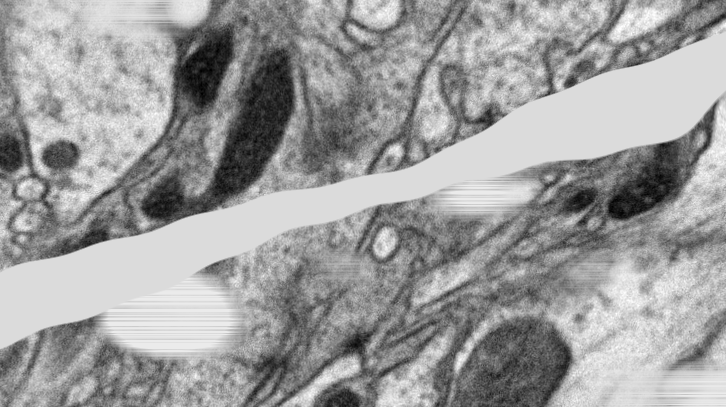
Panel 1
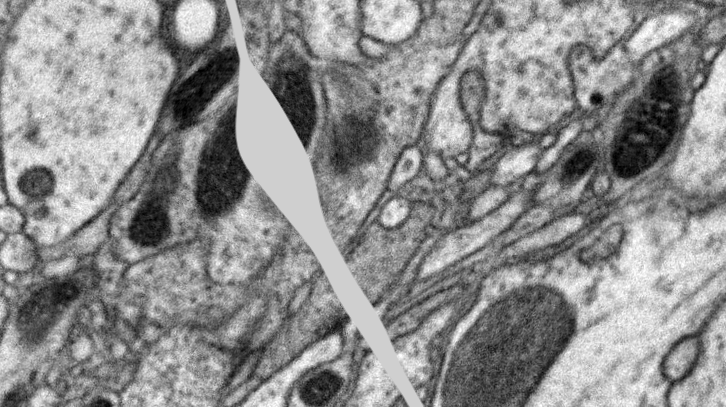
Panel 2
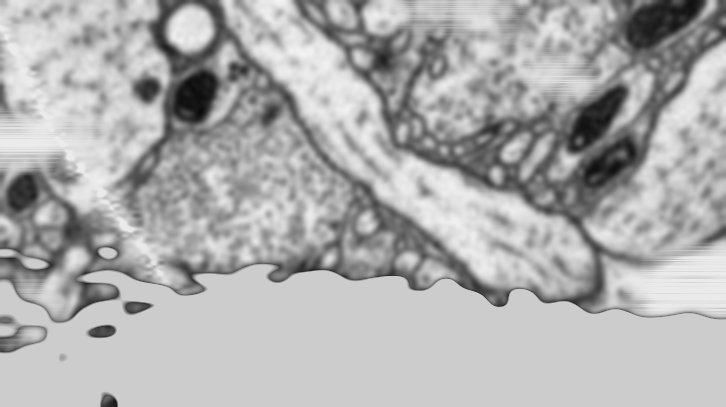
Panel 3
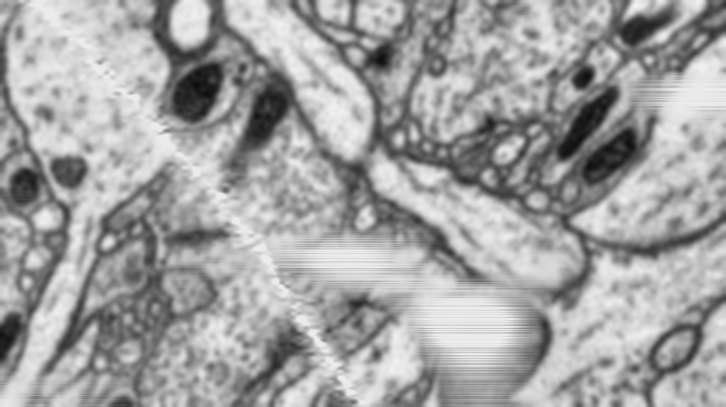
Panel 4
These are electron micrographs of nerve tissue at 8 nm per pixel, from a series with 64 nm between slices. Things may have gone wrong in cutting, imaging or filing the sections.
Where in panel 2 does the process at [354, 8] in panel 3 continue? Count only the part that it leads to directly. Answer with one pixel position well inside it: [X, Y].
[328, 9]

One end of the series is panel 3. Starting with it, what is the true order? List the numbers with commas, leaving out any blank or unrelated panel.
3, 4, 1, 2

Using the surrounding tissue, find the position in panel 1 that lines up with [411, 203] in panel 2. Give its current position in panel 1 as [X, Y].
[402, 232]

